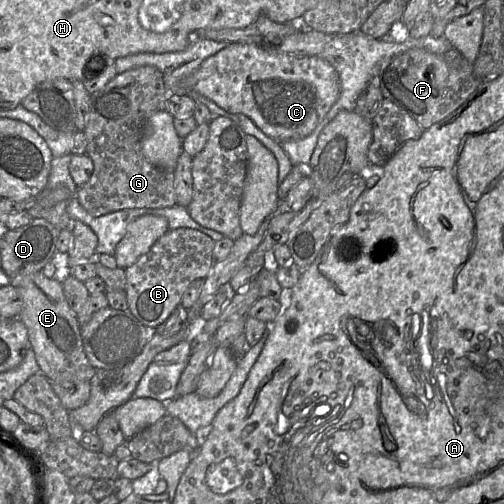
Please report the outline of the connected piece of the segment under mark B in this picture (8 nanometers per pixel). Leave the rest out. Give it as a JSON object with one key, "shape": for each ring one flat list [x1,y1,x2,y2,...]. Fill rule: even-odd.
{"shape":[[177,228,168,230,146,254,142,255,133,265,126,268,125,292,128,309,136,319,150,329,155,329,162,324,180,305,188,286,195,280,205,279,211,271,214,263,214,242,208,235,196,229]]}

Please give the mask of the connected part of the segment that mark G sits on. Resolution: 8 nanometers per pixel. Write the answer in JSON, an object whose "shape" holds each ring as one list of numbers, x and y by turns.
{"shape":[[141,66,117,74,101,90,90,94,90,109,83,133,87,140,86,154,94,164,89,180,77,188,81,206,92,216,99,217,129,208,167,208,176,204,174,173,152,165,141,152,141,137,146,121,156,112,167,110,168,91,162,73,153,66]]}

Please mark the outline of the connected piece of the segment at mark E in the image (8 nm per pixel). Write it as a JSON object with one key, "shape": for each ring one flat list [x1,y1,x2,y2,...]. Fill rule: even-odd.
{"shape":[[37,271,16,275,10,278,10,284,22,291,23,306,19,319,27,328,37,364,48,380,90,381,96,369,84,352,77,315,65,298,62,282]]}

